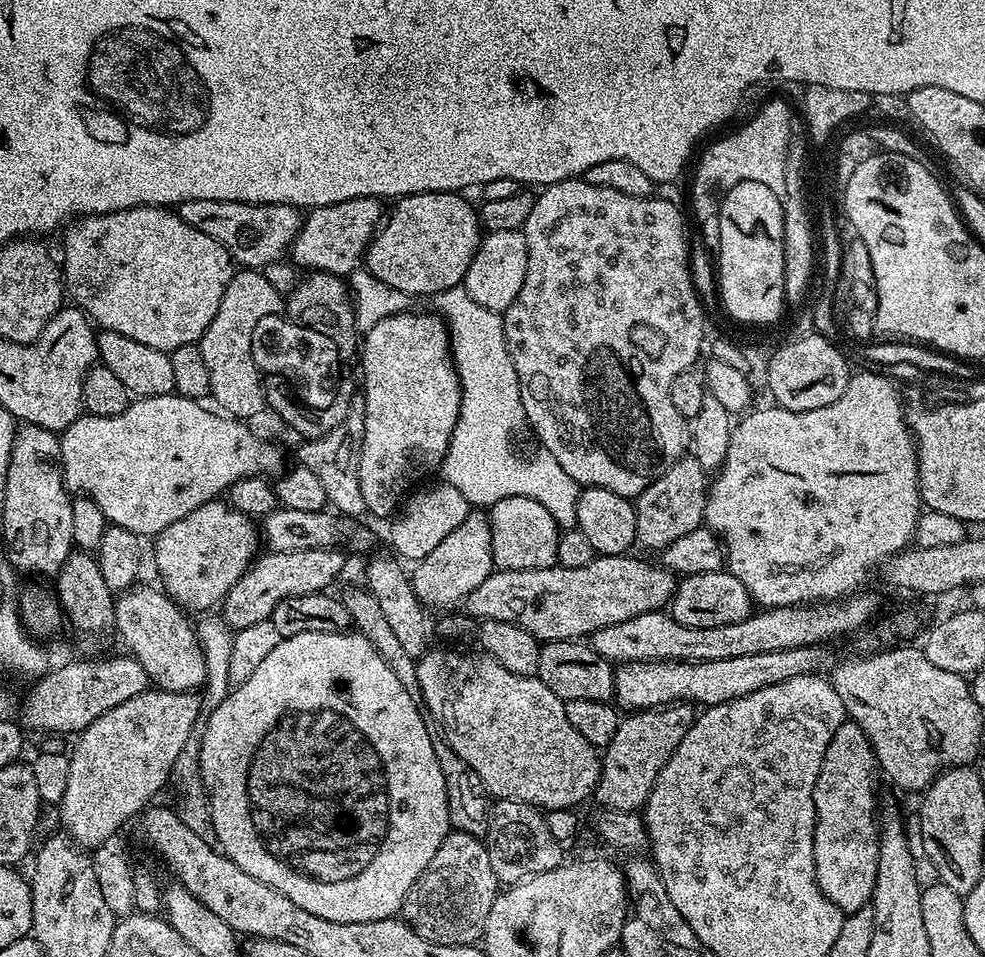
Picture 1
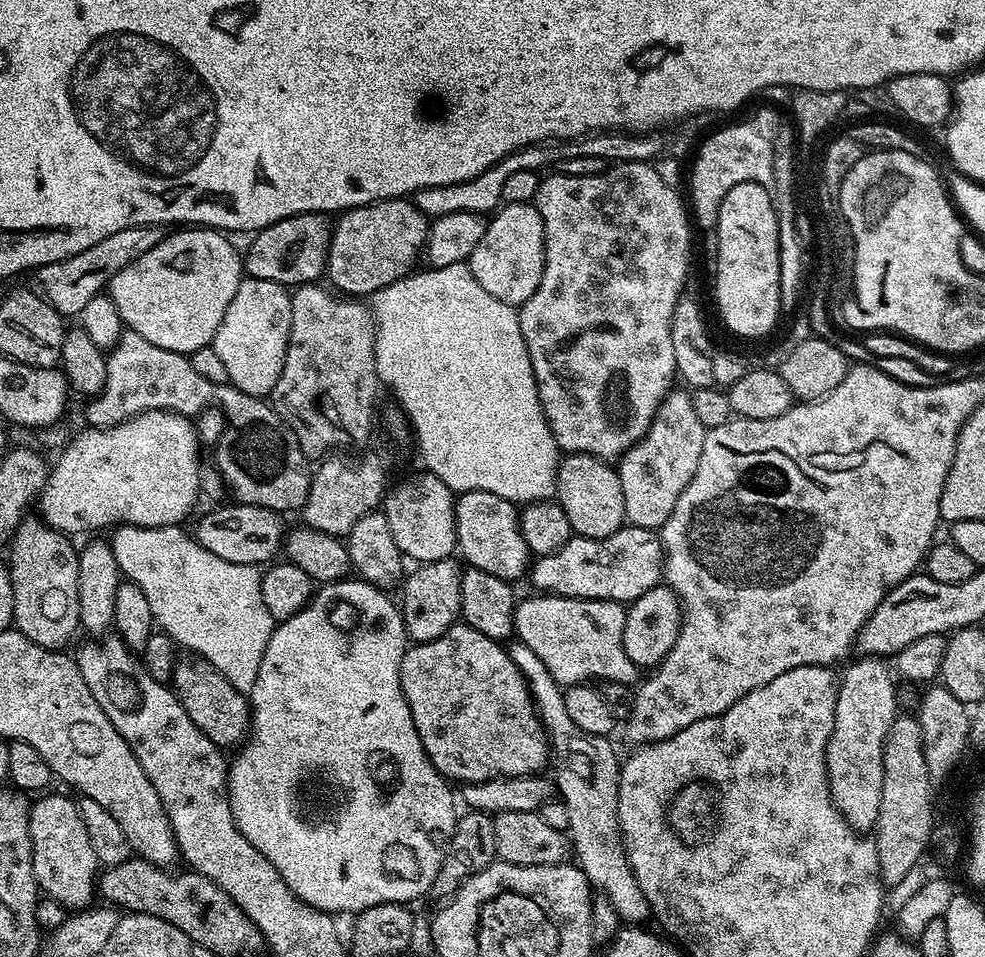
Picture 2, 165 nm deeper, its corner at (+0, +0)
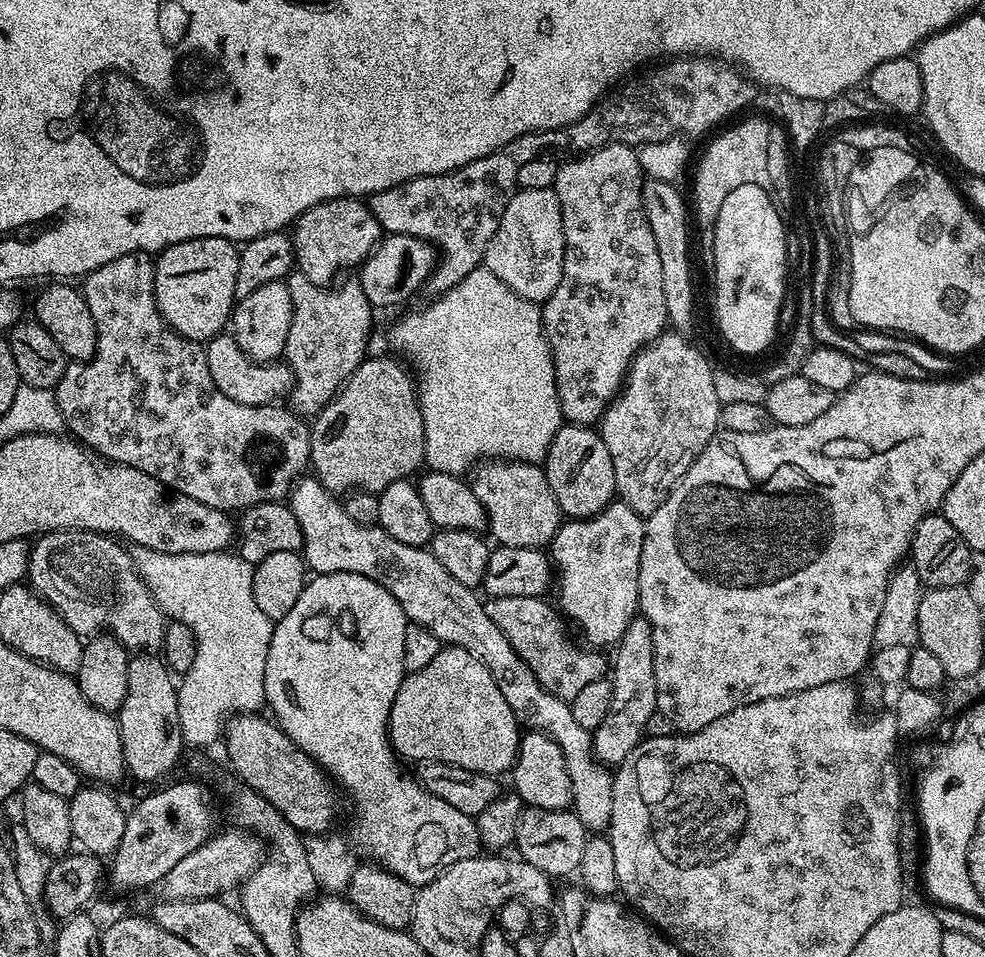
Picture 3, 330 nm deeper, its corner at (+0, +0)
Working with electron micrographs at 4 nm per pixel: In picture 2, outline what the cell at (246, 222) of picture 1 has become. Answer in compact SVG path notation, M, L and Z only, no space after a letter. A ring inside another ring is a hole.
M151 224L150 226L130 226L126 230L117 230L116 233L102 238L90 246L90 250L82 250L82 254L74 254L65 260L50 262L46 266L35 269L35 287L54 310L58 310L65 318L79 317L80 311L86 306L86 302L95 296L101 295L107 289L108 283L130 262L142 258L146 250L154 250L158 242L162 242L166 235L165 225Z

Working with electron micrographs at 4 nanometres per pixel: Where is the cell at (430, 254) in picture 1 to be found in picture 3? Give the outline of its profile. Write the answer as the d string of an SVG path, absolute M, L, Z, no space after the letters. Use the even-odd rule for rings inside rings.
M343 196L337 200L327 200L310 210L306 210L294 222L290 235L292 252L296 256L295 267L306 279L314 282L314 286L326 288L335 281L332 279L335 278L336 272L342 271L343 268L353 267L352 269L355 269L368 259L368 256L382 239L382 229L363 199Z

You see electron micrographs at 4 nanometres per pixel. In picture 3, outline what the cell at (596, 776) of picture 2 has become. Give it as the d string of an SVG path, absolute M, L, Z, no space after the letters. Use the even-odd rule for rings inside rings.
M301 475L300 479L292 485L290 507L294 518L298 518L298 526L302 526L302 538L304 539L302 555L305 565L313 573L349 572L350 574L362 574L362 578L370 578L370 582L378 582L378 586L382 586L396 599L398 606L402 606L406 618L413 625L434 634L434 638L438 638L441 645L466 650L474 654L474 658L483 662L486 670L490 670L490 674L498 682L506 702L510 702L510 710L514 710L521 725L527 726L534 732L545 732L558 744L562 758L566 758L566 770L570 770L571 811L575 812L576 817L580 819L582 826L589 833L603 833L607 829L614 810L613 773L596 759L592 751L591 733L584 727L578 726L578 721L574 719L572 713L571 703L550 694L542 687L536 675L530 670L530 666L526 666L526 662L516 653L514 646L510 646L510 640L506 638L506 634L502 634L502 630L494 626L494 618L486 614L485 601L473 589L462 586L458 578L446 574L446 566L442 566L442 562L438 562L438 558L434 558L434 554L427 547L403 545L402 542L398 542L397 538L392 538L384 528L352 521L344 513L343 503L333 493L325 490L315 475Z

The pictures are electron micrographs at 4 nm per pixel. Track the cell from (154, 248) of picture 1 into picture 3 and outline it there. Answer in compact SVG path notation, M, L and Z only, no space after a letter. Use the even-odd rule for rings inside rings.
M221 236L178 242L155 257L154 294L160 317L187 340L207 342L225 331L237 303L234 282L238 282L237 245Z

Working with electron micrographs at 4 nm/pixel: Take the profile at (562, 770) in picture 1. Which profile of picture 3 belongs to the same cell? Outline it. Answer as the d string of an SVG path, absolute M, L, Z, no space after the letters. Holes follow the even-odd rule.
M441 647L432 661L422 666L422 670L407 673L398 686L398 694L394 694L394 706L390 706L388 742L397 757L405 761L437 760L443 764L453 764L462 770L474 770L487 776L499 777L500 772L507 773L515 764L516 753L520 751L521 735L522 725L514 710L510 710L510 702L506 702L490 670L486 670L486 666L478 658L474 658L474 654L461 648Z

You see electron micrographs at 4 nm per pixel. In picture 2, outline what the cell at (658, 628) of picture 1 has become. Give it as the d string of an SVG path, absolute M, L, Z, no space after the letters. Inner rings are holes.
M532 594L529 600L521 599L517 603L512 614L512 627L515 639L530 646L530 650L542 658L546 670L550 670L562 686L600 682L596 680L635 685L642 672L634 662L630 662L622 642L625 611L625 605L613 600L579 600L569 596Z

